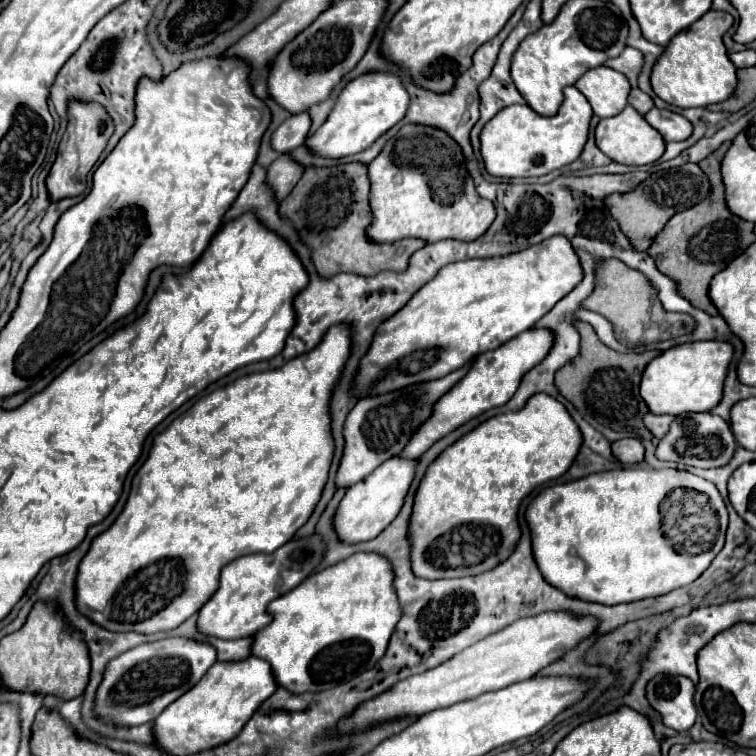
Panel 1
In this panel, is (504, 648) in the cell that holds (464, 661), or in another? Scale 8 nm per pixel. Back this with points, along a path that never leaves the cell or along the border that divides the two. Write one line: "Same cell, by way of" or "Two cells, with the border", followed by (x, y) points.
Same cell, by way of (469, 662)

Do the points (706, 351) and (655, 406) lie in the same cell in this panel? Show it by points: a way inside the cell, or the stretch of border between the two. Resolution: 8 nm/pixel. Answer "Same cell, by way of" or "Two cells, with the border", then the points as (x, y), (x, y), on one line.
Same cell, by way of (686, 373)

